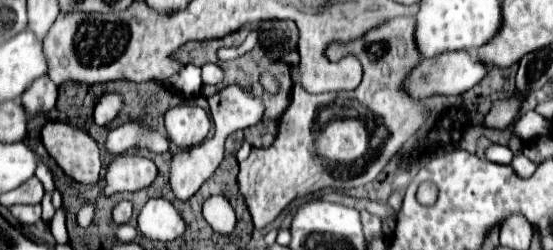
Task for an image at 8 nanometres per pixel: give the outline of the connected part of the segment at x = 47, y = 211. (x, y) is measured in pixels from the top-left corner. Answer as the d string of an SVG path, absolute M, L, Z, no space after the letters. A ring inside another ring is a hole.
M44 191L44 199L42 199L42 219L48 221L48 219L54 217L54 213L56 213L56 209L52 205L52 193L50 191Z

